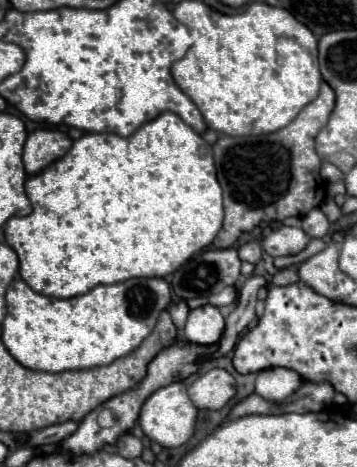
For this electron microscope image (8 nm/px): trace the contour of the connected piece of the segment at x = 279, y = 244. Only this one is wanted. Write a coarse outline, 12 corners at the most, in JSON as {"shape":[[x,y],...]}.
{"shape":[[274,229],[258,239],[272,257],[296,255],[310,237],[302,229]]}

